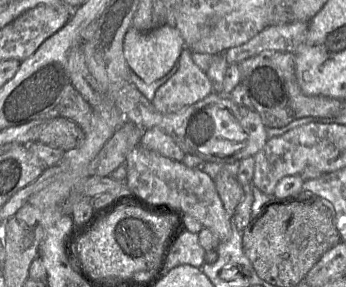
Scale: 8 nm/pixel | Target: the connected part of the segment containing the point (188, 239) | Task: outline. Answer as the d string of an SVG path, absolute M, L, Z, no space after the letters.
M186 230L174 244L166 261L166 271L180 266L191 265L200 268L205 263L206 250L201 246L198 234Z

